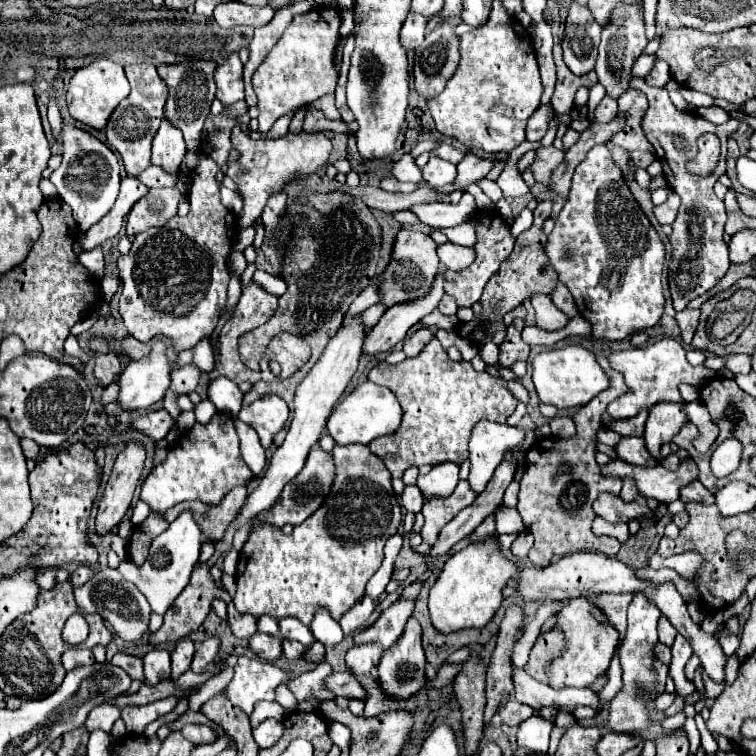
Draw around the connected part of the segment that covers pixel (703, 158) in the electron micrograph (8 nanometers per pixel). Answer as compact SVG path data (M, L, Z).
M704 134L698 139L698 148L697 155L688 165L688 171L699 176L713 174L721 152L719 138L715 134Z

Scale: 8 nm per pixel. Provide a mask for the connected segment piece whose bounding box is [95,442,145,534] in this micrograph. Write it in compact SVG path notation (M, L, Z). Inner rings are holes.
M129 442L125 450L117 456L105 492L99 500L99 512L95 516L97 534L111 532L129 510L135 486L143 470L143 462L145 462L145 450L137 442Z

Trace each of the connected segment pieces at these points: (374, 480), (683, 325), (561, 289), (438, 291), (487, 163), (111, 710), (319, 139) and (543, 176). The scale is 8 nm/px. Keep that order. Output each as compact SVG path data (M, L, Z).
M335 446L333 460L337 466L337 476L329 498L303 524L295 526L291 536L283 536L279 528L269 524L255 524L247 544L241 550L243 556L239 554L237 594L233 600L237 612L251 614L255 618L267 614L277 620L295 616L305 626L309 626L317 606L329 608L333 618L341 620L341 616L363 598L367 580L379 570L383 562L383 546L387 538L399 530L401 506L395 498L389 470L385 468L383 460L377 458L367 446Z
M685 308L683 312L677 314L677 322L679 322L679 328L681 328L681 338L687 346L691 344L691 338L695 334L695 328L699 324L699 316L701 316L701 310L691 310L691 308Z
M561 282L557 284L557 288L555 288L551 300L553 300L553 304L555 304L563 314L567 314L569 318L573 318L573 316L579 314L579 312L577 312L577 306L575 306L575 302L573 302L571 292L569 292Z
M437 274L433 290L423 300L389 308L381 316L381 320L365 334L363 354L375 356L375 354L391 352L391 348L405 338L407 330L413 324L417 324L423 316L427 316L429 312L433 312L437 308L443 292L445 292L443 290L443 276Z
M467 154L467 156L459 162L459 174L457 174L457 180L453 182L453 188L455 188L455 190L465 190L467 184L485 178L487 172L489 172L497 162L499 162L499 160L479 158L479 156Z
M105 702L105 704L95 706L95 708L89 712L85 726L87 726L89 732L93 732L93 730L103 730L103 732L109 732L109 734L111 734L111 729L117 718L119 718L119 708Z
M235 126L231 142L233 142L233 150L237 150L239 156L233 162L229 162L225 174L237 184L237 190L243 198L243 212L239 214L239 224L245 228L253 226L253 222L259 220L269 194L283 192L285 186L291 184L293 180L315 172L319 166L327 164L331 154L331 140L321 132L315 134L287 132L283 138L275 138L275 140L251 140L241 132L239 126Z
M539 150L535 162L531 164L531 170L535 174L535 180L543 186L551 184L551 174L563 160L563 154L559 150Z

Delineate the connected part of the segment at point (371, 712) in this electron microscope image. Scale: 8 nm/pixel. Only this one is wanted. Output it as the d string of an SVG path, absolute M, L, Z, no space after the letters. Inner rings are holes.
M371 675L354 676L368 693L365 712L363 712L365 718L373 718L377 714L385 714L385 712L391 712L391 710L413 710L418 705L416 697L409 698L409 700L391 700L391 698L387 698L387 695L381 692Z

